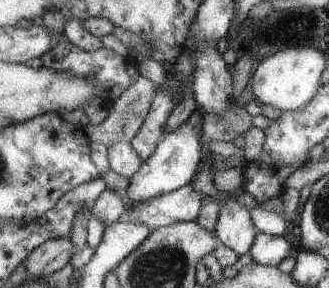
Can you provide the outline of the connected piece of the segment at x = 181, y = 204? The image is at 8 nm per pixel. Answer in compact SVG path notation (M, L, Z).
M192 184L151 200L133 202L125 199L125 219L136 224L149 225L153 230L175 223L194 221L200 215L206 197Z

